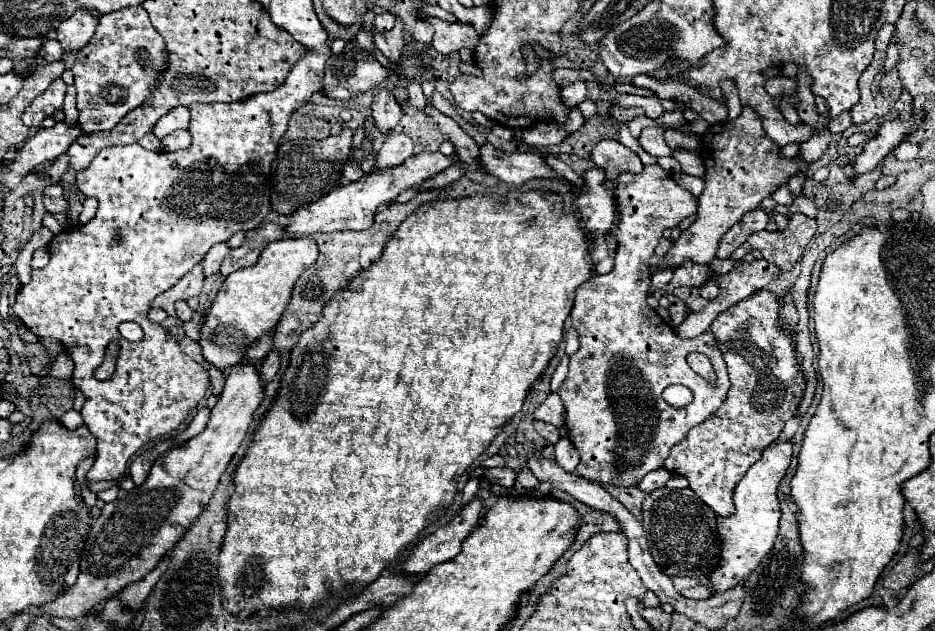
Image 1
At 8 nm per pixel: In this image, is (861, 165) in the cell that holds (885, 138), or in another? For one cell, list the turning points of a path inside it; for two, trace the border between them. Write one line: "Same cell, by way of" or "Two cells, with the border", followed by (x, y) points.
Same cell, by way of (878, 153)

